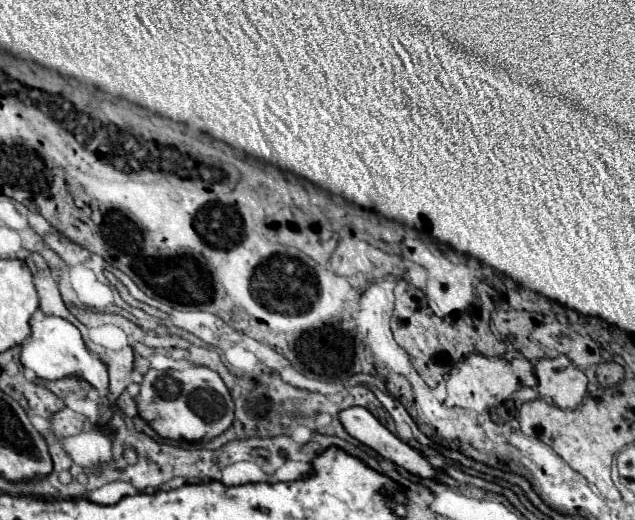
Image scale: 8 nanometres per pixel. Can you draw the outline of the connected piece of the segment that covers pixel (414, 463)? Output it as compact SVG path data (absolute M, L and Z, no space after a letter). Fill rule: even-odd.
M362 406L346 408L338 412L338 420L352 438L374 448L380 456L396 462L398 466L406 468L416 476L436 478L436 470L430 466L430 462L420 452L410 448L406 442L396 438L396 434L382 426L366 408Z

